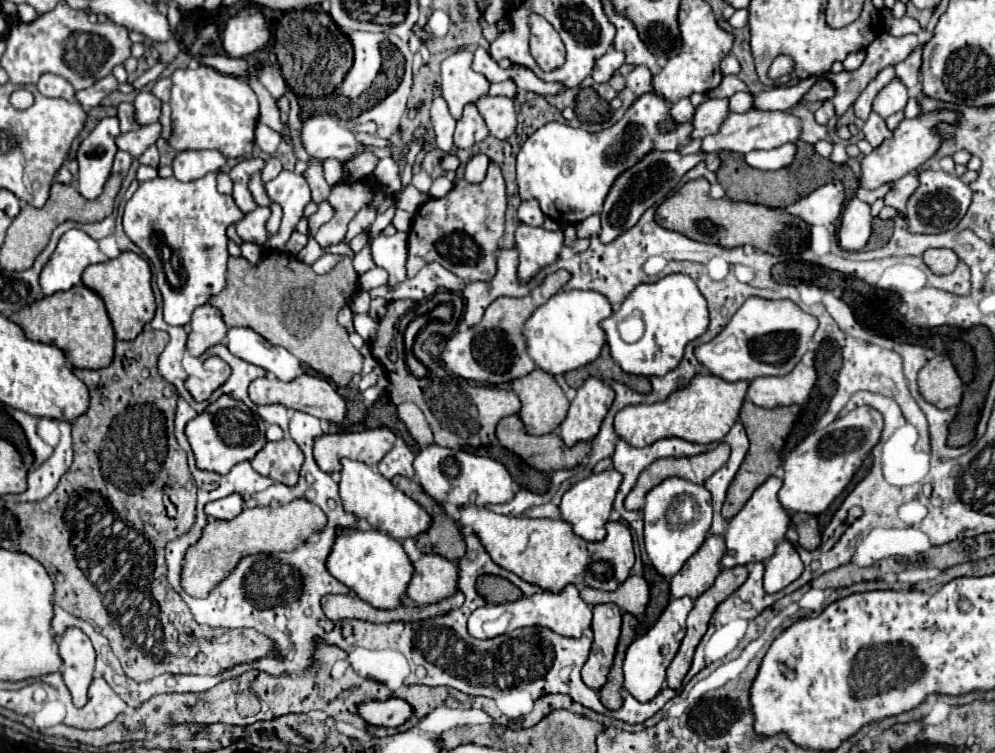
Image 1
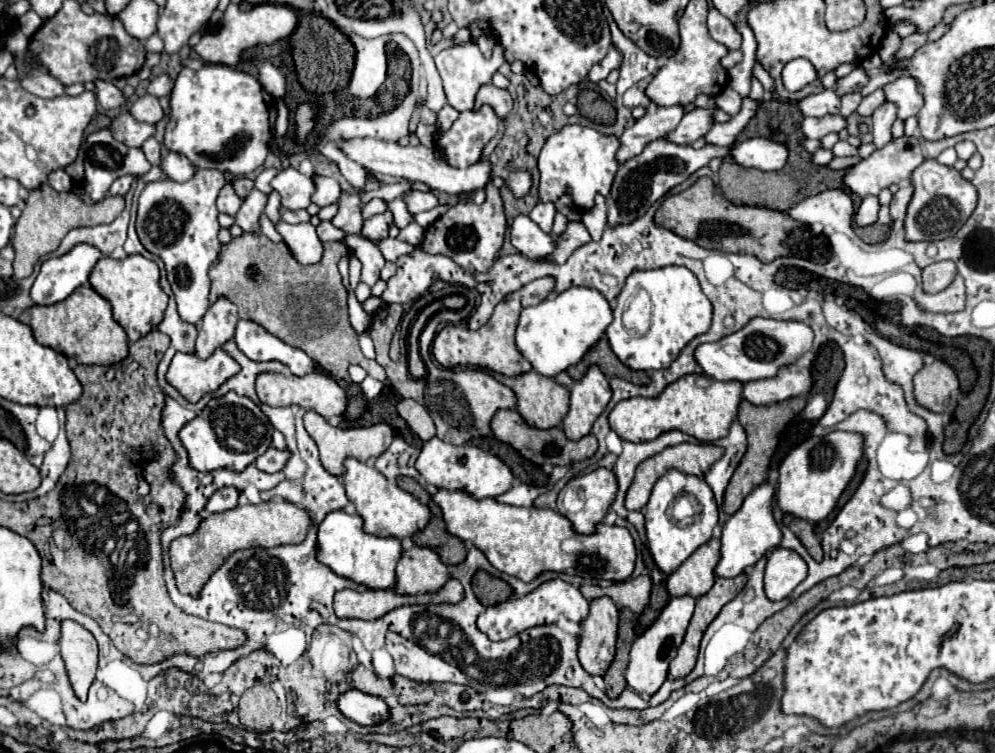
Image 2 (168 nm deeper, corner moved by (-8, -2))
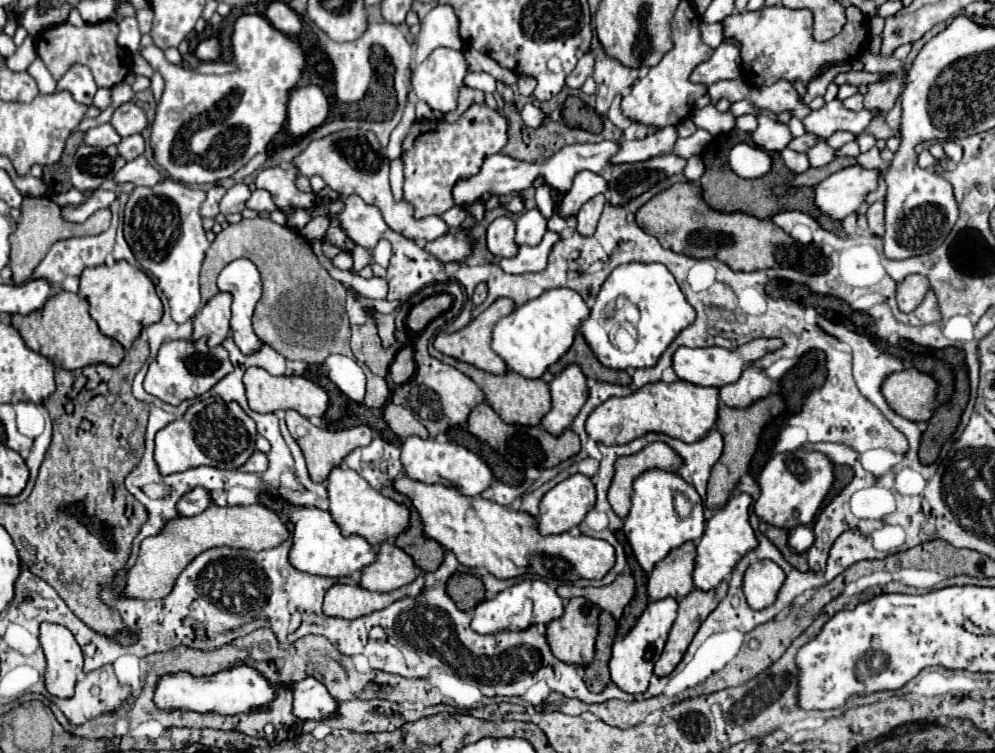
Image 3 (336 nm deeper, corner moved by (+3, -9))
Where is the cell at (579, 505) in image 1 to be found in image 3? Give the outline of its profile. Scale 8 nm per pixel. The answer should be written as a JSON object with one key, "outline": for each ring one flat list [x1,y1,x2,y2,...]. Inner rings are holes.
{"outline":[[576,473,554,489,550,489,540,501,538,529,542,535,560,535,578,527,588,511,596,503,596,487,590,477]]}

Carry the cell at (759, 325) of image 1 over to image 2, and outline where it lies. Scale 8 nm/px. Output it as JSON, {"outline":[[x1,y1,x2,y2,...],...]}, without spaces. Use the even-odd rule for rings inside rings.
{"outline":[[753,318,739,332,729,334,711,344,699,344,695,348,695,360,703,372,715,380,751,382,777,376,779,368,799,360,813,344,813,330,803,322,787,322,773,318]]}

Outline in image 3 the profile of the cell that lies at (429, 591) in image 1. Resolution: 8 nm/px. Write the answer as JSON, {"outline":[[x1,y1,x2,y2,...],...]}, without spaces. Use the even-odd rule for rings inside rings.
{"outline":[[386,541,378,549,376,563,364,567,362,587,376,593,390,593,416,579,416,565,410,555,398,549,392,541]]}

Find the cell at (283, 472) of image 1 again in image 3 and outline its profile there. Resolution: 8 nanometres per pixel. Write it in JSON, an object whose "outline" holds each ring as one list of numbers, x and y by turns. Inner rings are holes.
{"outline":[[254,451,252,457,240,467,240,471,244,471,244,473,264,473,266,469,268,469,268,459,260,451]]}

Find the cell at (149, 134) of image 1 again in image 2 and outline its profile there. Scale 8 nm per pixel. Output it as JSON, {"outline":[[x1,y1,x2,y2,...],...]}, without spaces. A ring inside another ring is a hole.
{"outline":[[129,112,125,114,117,114,113,120,111,120,111,126,109,126,111,134,115,136,115,140,127,144,127,146,135,146,135,148,141,148,143,142,155,134,155,126,151,124,143,124,143,122,137,122]]}

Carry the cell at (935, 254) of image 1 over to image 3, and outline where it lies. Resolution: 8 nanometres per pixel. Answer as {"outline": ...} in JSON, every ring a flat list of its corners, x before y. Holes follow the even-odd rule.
{"outline":[[908,275,900,285,898,285,898,307,904,313,914,311,930,291,930,281,924,275]]}

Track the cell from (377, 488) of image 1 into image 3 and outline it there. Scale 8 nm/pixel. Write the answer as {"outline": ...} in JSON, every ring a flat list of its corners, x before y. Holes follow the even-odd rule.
{"outline":[[344,465,334,467,328,475,328,499,330,513,344,535,360,535,372,543,372,547,380,547,382,543,396,539,410,525,410,513,406,505,394,503,392,499,384,497,380,491,372,489,368,481,362,479,354,469,344,469]]}

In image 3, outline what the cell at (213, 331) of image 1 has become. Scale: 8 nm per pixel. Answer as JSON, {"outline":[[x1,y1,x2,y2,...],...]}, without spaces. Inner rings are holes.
{"outline":[[218,293,216,297,212,297,194,317,192,341,206,337,208,347,220,345,230,335,230,303,232,295,228,293]]}

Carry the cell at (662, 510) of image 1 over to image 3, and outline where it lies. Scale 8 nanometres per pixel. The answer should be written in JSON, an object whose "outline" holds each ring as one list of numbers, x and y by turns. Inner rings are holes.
{"outline":[[652,469,642,473,634,481,632,509,624,519,624,533,634,549,640,567,650,573,660,561,664,561,672,549,686,541,698,541,704,535,704,505,692,485,688,485,678,473]]}

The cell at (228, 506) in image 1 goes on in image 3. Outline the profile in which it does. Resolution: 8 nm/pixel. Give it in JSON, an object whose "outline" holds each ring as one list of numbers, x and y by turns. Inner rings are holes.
{"outline":[[196,487,194,491,190,491,188,495,184,495,180,501,178,501,178,511,186,517,194,517,194,515,200,515,202,511,206,511,210,505,212,505,212,495,210,491,202,489,202,487]]}

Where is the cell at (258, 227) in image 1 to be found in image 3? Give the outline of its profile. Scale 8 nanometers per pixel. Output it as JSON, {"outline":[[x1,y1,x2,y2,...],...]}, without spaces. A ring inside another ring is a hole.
{"outline":[[236,183,234,187,230,187,220,203,220,213,224,217,232,215,232,213,242,213,246,207,246,201,250,199,250,189,246,183]]}

